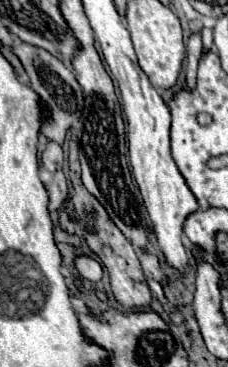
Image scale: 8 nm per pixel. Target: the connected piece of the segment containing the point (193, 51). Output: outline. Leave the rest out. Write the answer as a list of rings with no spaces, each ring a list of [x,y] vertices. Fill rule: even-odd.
[[[191,34],[189,44],[187,44],[187,74],[185,74],[189,90],[195,90],[199,58],[201,58],[201,36],[199,34]]]

